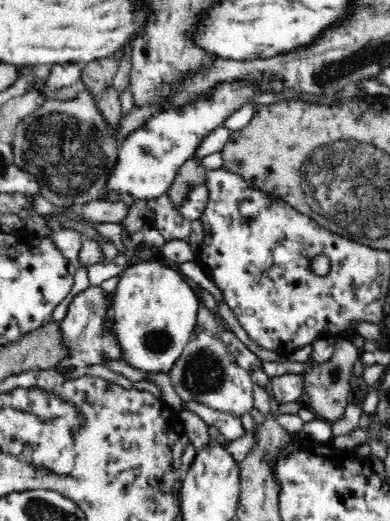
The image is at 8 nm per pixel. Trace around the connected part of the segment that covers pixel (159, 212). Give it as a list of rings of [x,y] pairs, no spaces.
[[[162,193],[156,199],[148,199],[146,205],[152,213],[152,219],[146,221],[146,225],[156,227],[166,241],[174,241],[174,239],[188,241],[188,237],[192,235],[192,221],[184,219],[184,215],[174,205],[168,193]]]

